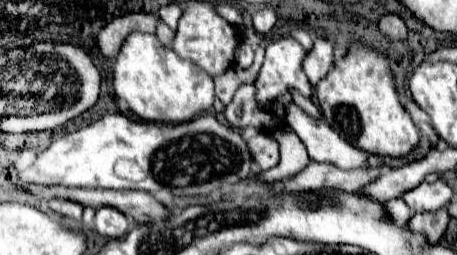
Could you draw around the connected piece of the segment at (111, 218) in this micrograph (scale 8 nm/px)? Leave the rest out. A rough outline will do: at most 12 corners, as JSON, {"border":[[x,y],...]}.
{"border":[[111,206],[95,212],[101,236],[121,238],[129,230],[127,218]]}

